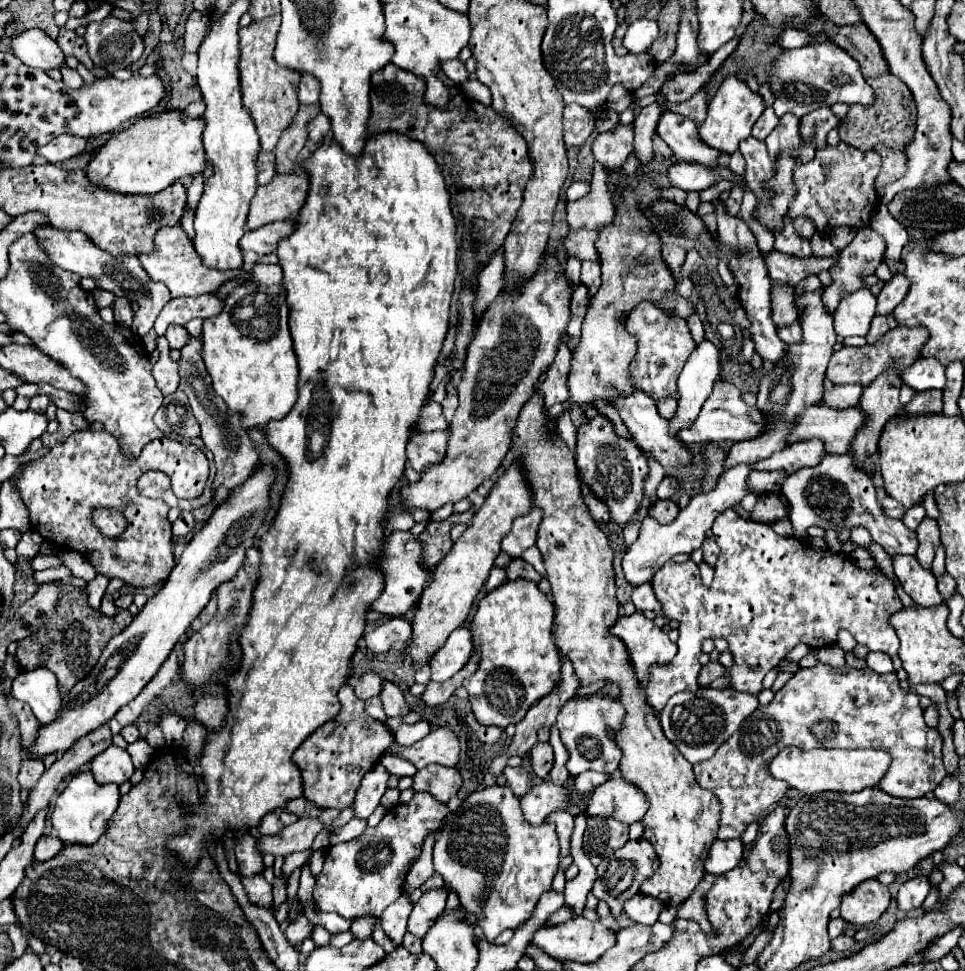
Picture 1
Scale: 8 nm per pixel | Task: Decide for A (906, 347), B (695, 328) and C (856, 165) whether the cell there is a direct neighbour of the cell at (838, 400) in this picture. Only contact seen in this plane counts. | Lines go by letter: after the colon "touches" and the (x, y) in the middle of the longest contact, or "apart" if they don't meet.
A: touches (850, 383)
B: apart
C: apart

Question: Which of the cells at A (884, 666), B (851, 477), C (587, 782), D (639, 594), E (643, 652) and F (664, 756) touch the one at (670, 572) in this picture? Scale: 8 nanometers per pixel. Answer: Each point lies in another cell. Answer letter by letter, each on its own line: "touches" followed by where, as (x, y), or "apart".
A: touches (882, 651)
B: touches (800, 539)
C: apart
D: touches (658, 600)
E: touches (662, 664)
F: touches (648, 701)

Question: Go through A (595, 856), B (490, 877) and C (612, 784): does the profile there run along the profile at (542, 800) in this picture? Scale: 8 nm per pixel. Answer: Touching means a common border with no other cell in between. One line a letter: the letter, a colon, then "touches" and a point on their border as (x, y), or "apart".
A: apart
B: touches (524, 816)
C: apart

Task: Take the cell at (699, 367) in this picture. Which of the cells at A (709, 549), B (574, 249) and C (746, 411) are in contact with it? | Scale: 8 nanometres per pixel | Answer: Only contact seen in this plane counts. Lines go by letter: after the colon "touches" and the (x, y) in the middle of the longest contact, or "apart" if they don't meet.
A: apart
B: apart
C: touches (700, 409)

